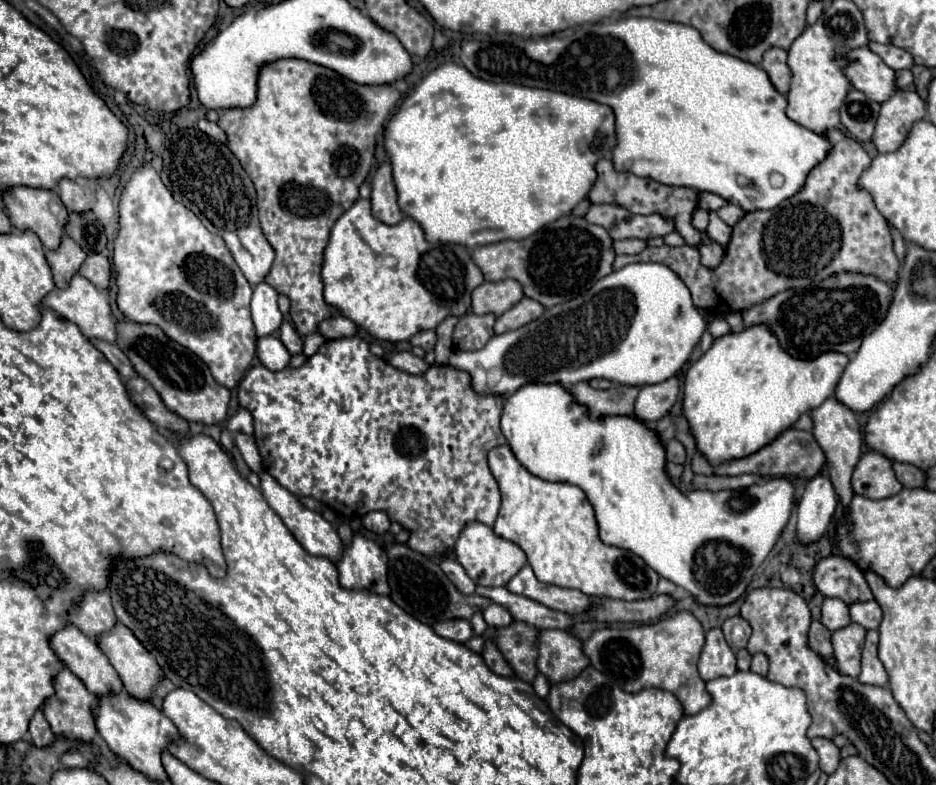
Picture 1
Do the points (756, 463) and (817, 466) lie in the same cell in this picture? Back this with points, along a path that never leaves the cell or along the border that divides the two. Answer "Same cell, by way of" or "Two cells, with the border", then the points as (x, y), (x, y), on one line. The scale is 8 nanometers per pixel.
Same cell, by way of (787, 451)

